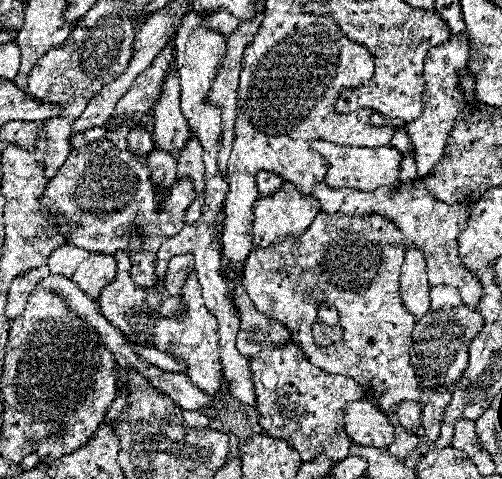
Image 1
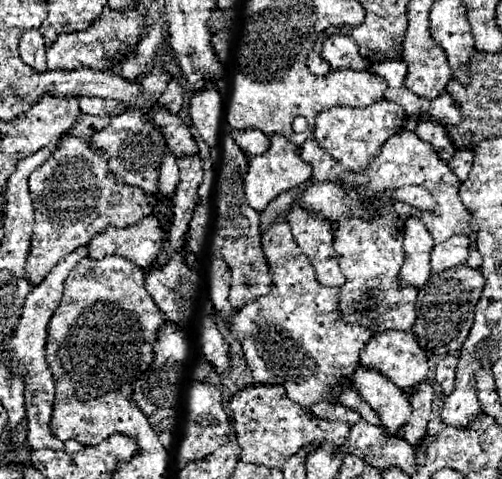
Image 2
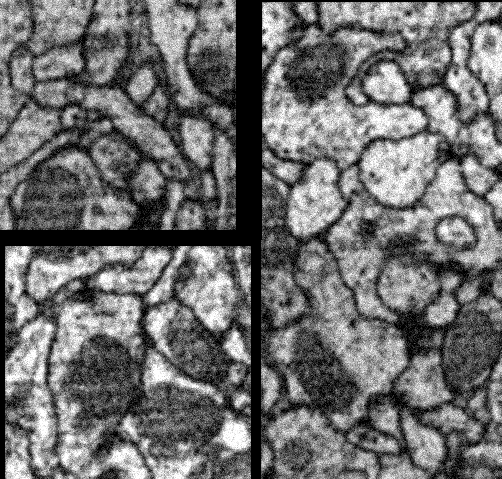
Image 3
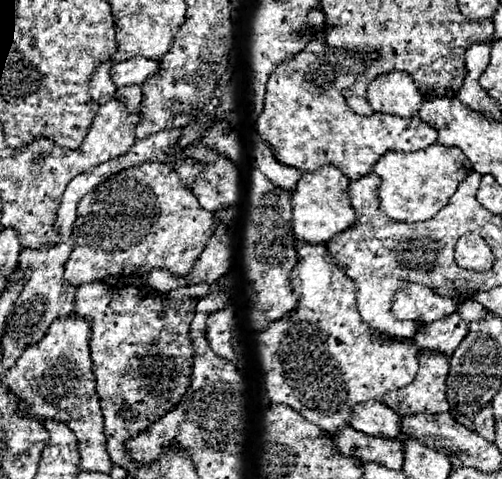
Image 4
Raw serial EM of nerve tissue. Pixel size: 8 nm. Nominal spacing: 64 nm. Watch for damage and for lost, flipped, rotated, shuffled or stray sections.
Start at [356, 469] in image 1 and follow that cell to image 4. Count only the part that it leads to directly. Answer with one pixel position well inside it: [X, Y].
[284, 450]

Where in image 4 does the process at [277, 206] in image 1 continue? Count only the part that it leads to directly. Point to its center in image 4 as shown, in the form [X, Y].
[322, 210]

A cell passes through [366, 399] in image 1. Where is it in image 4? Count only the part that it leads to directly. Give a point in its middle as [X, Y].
[427, 469]

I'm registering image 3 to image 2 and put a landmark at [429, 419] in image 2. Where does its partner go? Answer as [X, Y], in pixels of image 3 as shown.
[462, 448]

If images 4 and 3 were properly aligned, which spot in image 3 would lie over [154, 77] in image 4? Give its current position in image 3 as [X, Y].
[72, 69]

